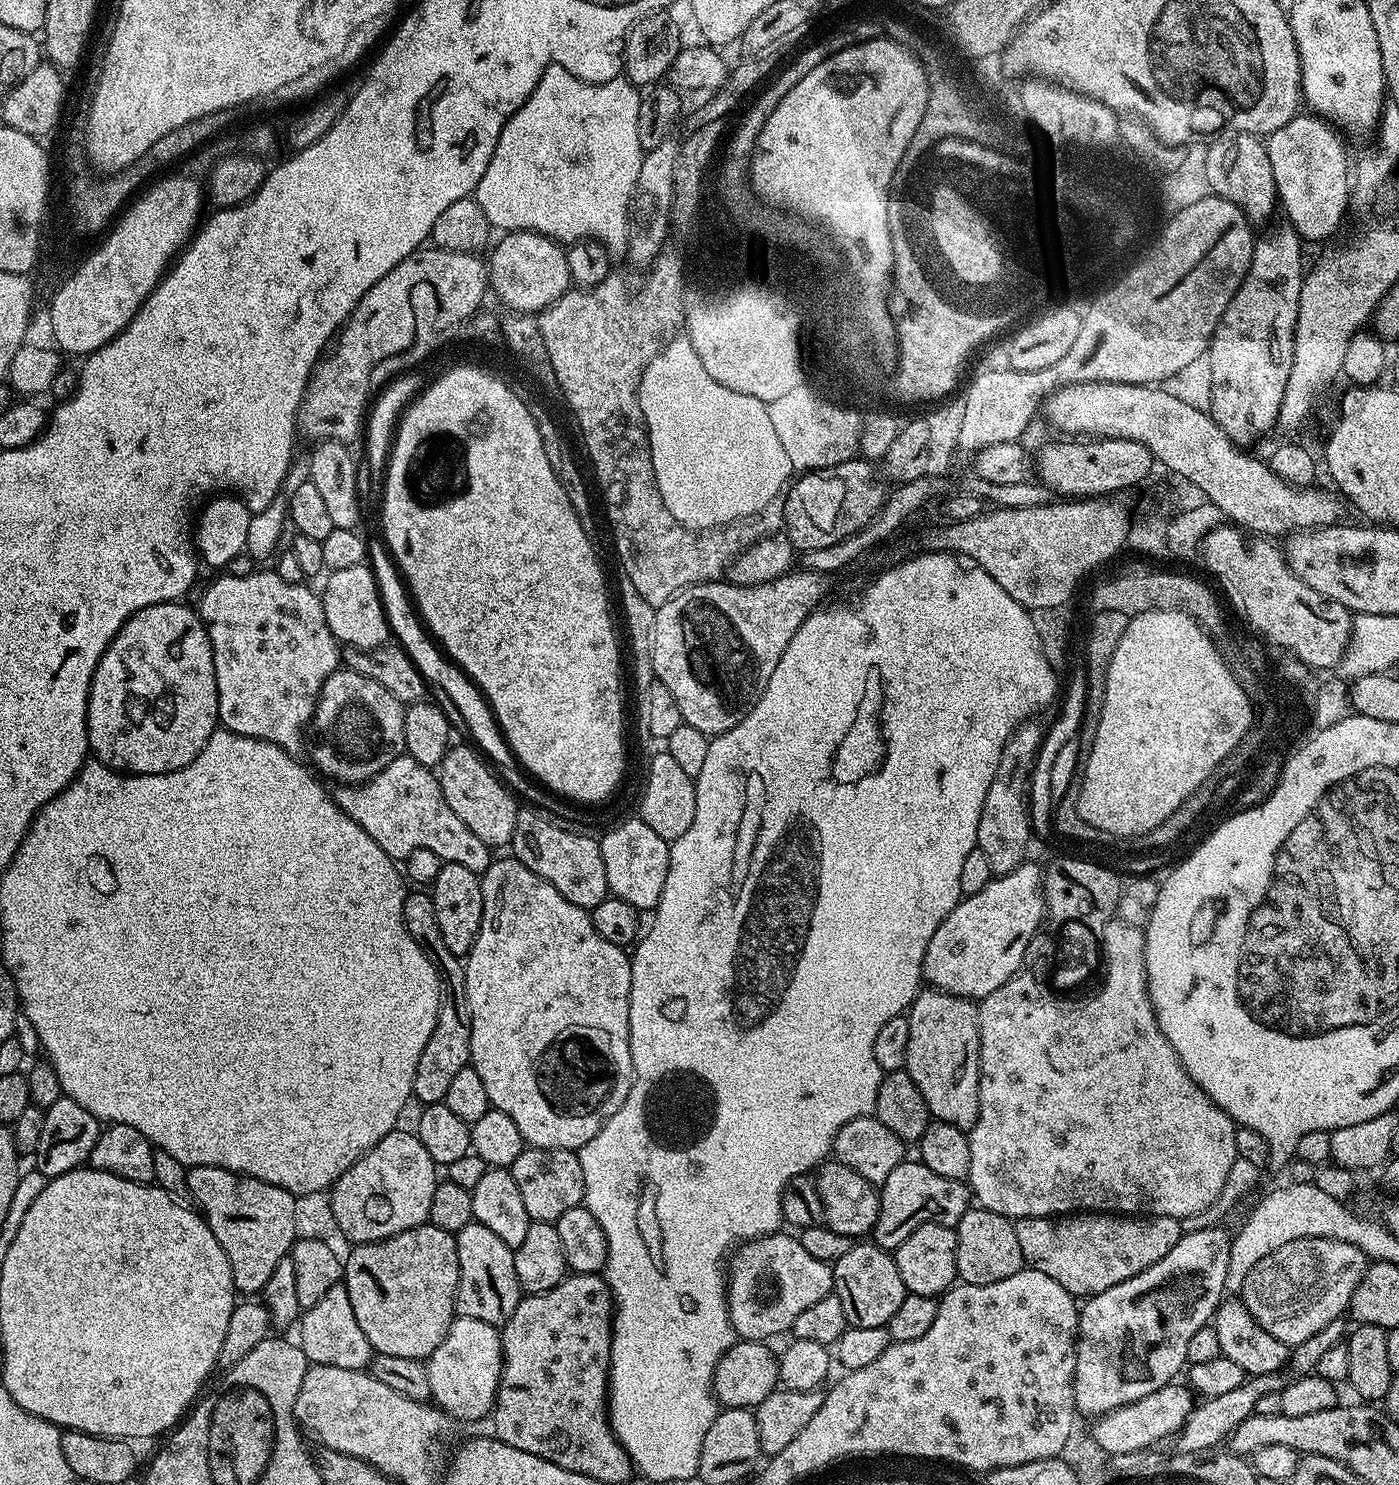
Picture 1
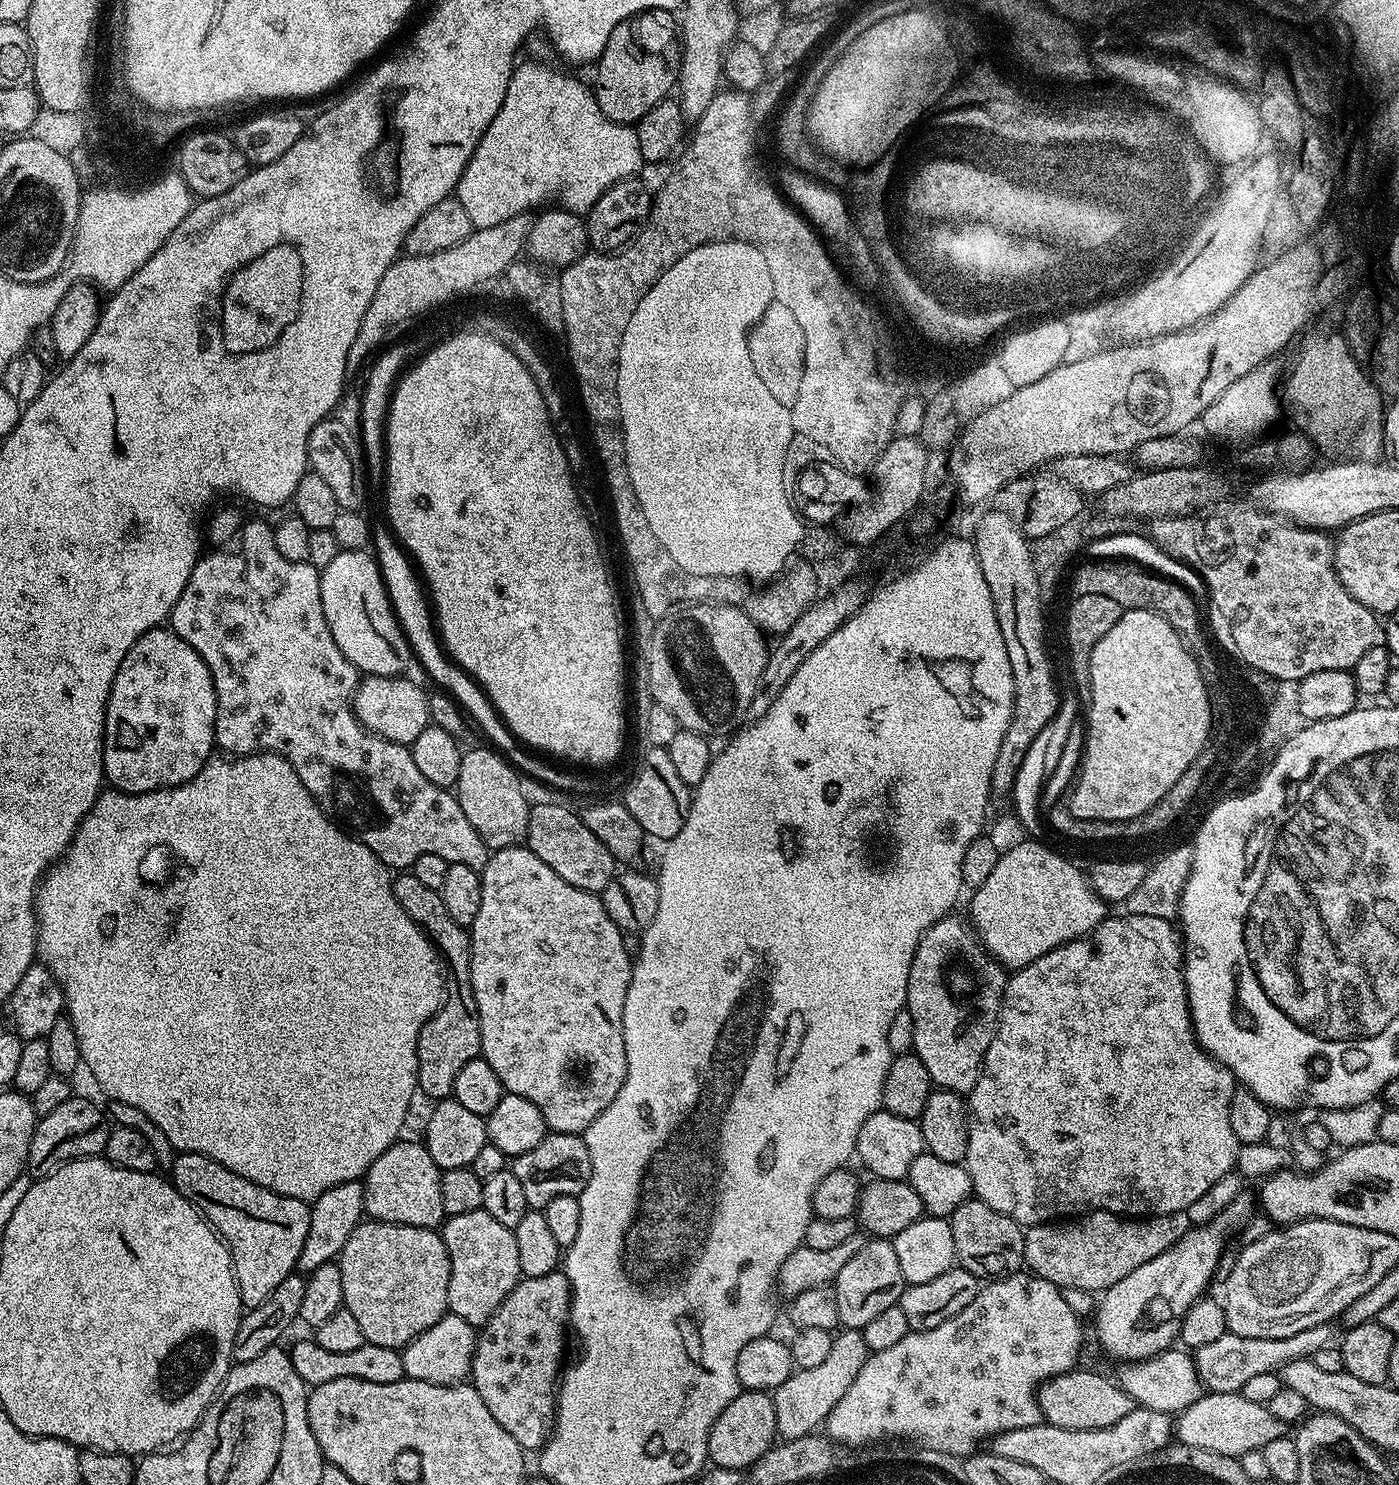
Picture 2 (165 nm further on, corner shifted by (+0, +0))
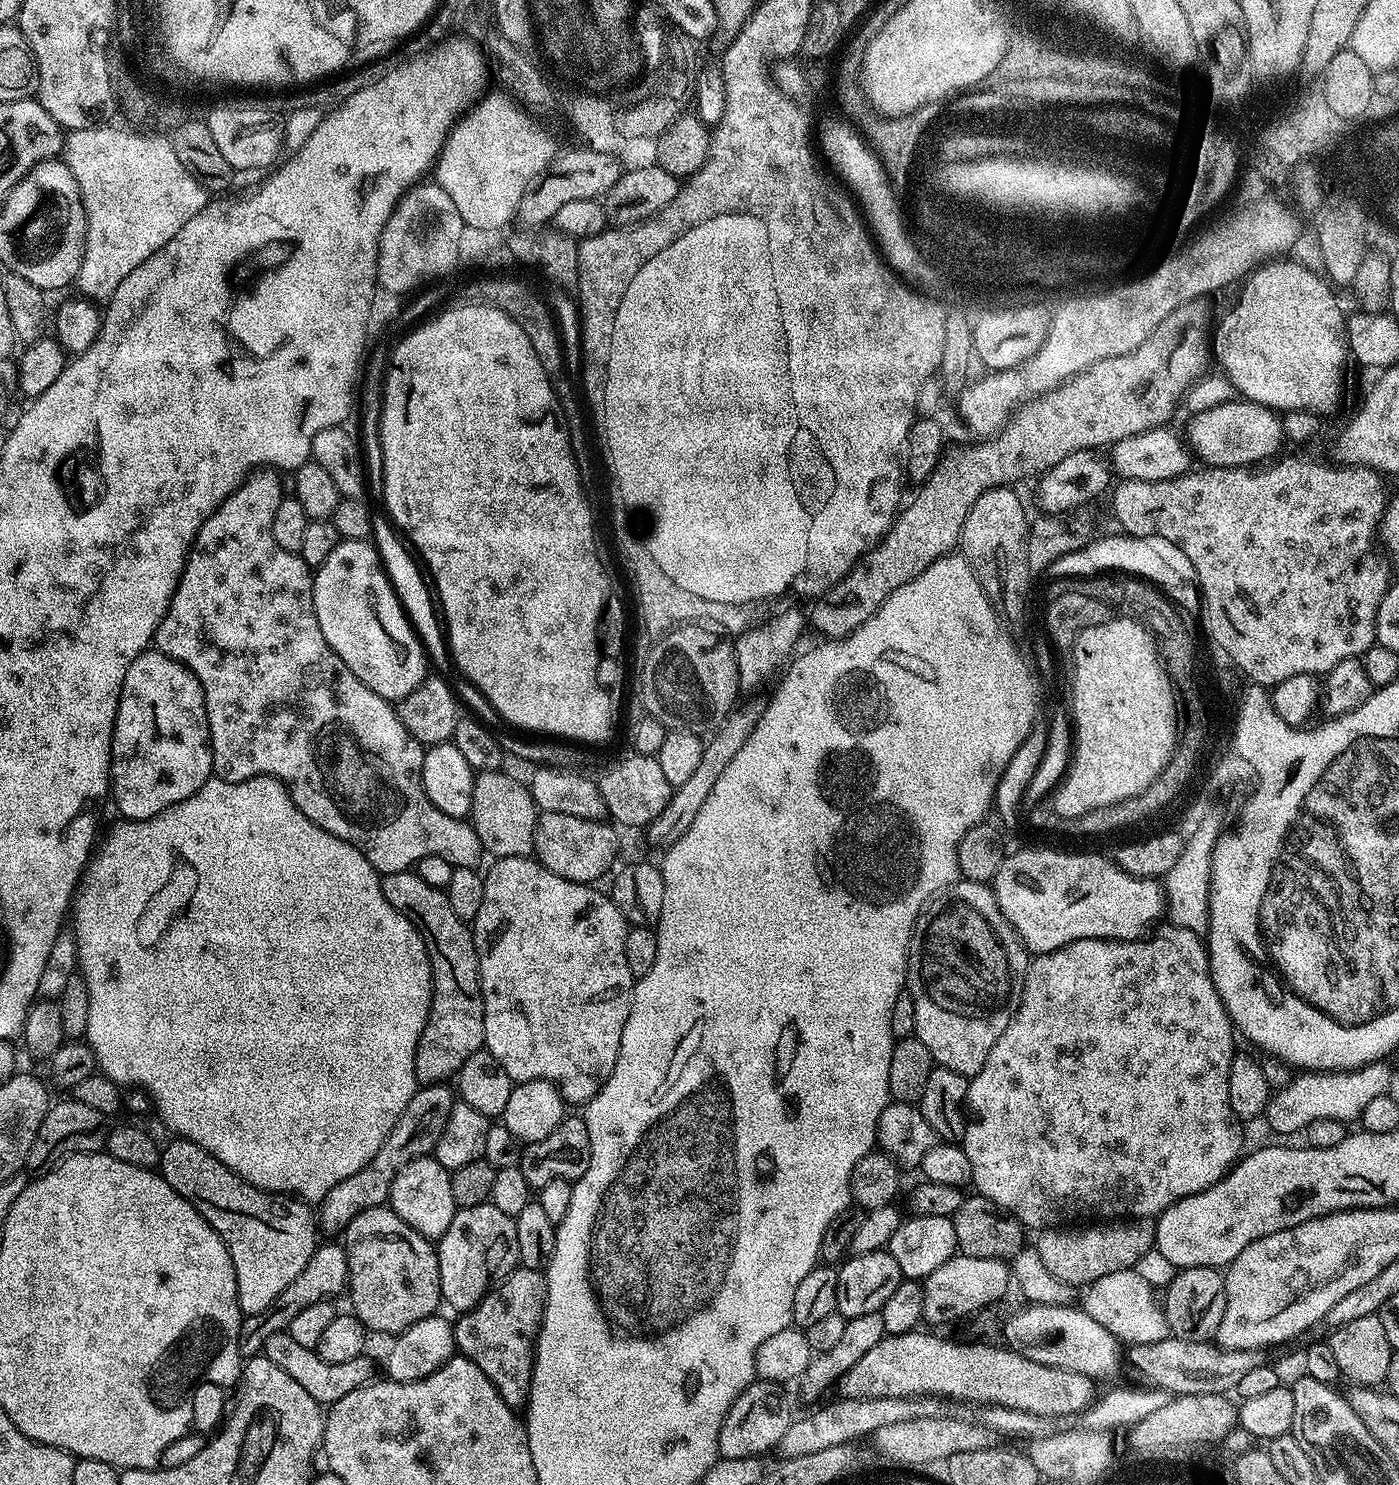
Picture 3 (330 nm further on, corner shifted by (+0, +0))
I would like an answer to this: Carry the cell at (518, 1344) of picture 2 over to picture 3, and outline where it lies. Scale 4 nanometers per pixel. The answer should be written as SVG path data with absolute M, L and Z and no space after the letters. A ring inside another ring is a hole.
M517 1267L505 1280L493 1287L487 1296L483 1296L480 1303L470 1311L463 1313L454 1324L456 1333L456 1347L459 1355L464 1356L498 1390L502 1402L513 1410L520 1410L528 1403L528 1391L532 1385L532 1362L536 1351L536 1338L540 1334L540 1322L544 1318L544 1301L546 1299L546 1276L543 1271L535 1268Z

